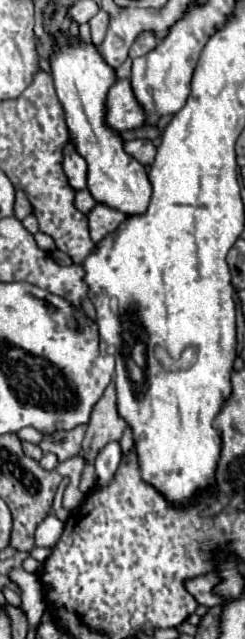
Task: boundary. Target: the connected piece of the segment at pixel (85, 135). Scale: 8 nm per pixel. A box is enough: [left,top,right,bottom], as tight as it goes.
[51,32,151,216]

